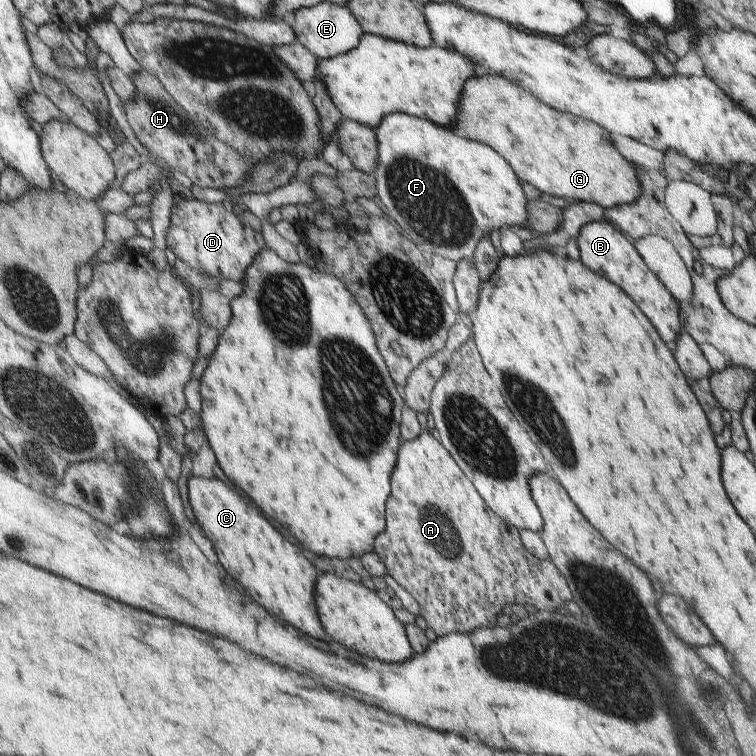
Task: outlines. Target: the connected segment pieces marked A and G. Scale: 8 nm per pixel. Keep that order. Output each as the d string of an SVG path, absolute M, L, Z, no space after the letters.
M420 431L415 440L402 440L396 463L397 470L392 470L393 498L389 498L389 526L384 526L383 532L380 532L375 538L373 552L382 560L386 573L415 599L419 606L419 615L437 637L445 636L447 633L469 634L475 628L491 628L493 622L497 622L497 616L503 614L503 606L507 606L507 604L527 604L537 610L551 612L571 600L571 588L564 575L556 569L556 565L549 558L545 561L537 559L523 547L516 527L506 524L504 519L501 519L485 504L475 487L467 480L467 476L461 472L461 468L453 462L453 458L449 456L447 450L429 433Z
M479 73L469 77L463 83L455 118L457 120L453 131L456 134L461 134L461 138L473 138L485 146L493 146L492 149L507 162L521 182L531 184L541 193L566 200L593 203L604 209L633 202L640 196L636 166L627 162L611 146L608 131L576 115L545 106L540 99L533 98L506 78Z

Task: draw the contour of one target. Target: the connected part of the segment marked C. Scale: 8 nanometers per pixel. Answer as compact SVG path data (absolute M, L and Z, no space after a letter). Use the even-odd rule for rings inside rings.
M193 475L189 488L194 513L207 538L215 544L225 570L235 576L261 606L273 610L273 614L281 614L283 592L283 618L299 630L313 634L313 638L328 640L313 604L315 570L305 554L269 522L259 506L255 506L245 494L237 492L231 484Z

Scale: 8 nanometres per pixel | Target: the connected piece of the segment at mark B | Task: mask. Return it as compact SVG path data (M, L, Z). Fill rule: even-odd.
M591 221L581 228L576 237L576 243L580 252L579 260L589 267L589 270L597 270L597 274L605 274L605 278L621 286L621 290L629 294L633 302L637 302L637 306L641 306L641 310L649 314L649 318L653 318L653 326L661 330L661 338L665 338L665 342L676 340L681 332L678 302L675 302L667 288L643 263L641 256L621 230L605 221Z

